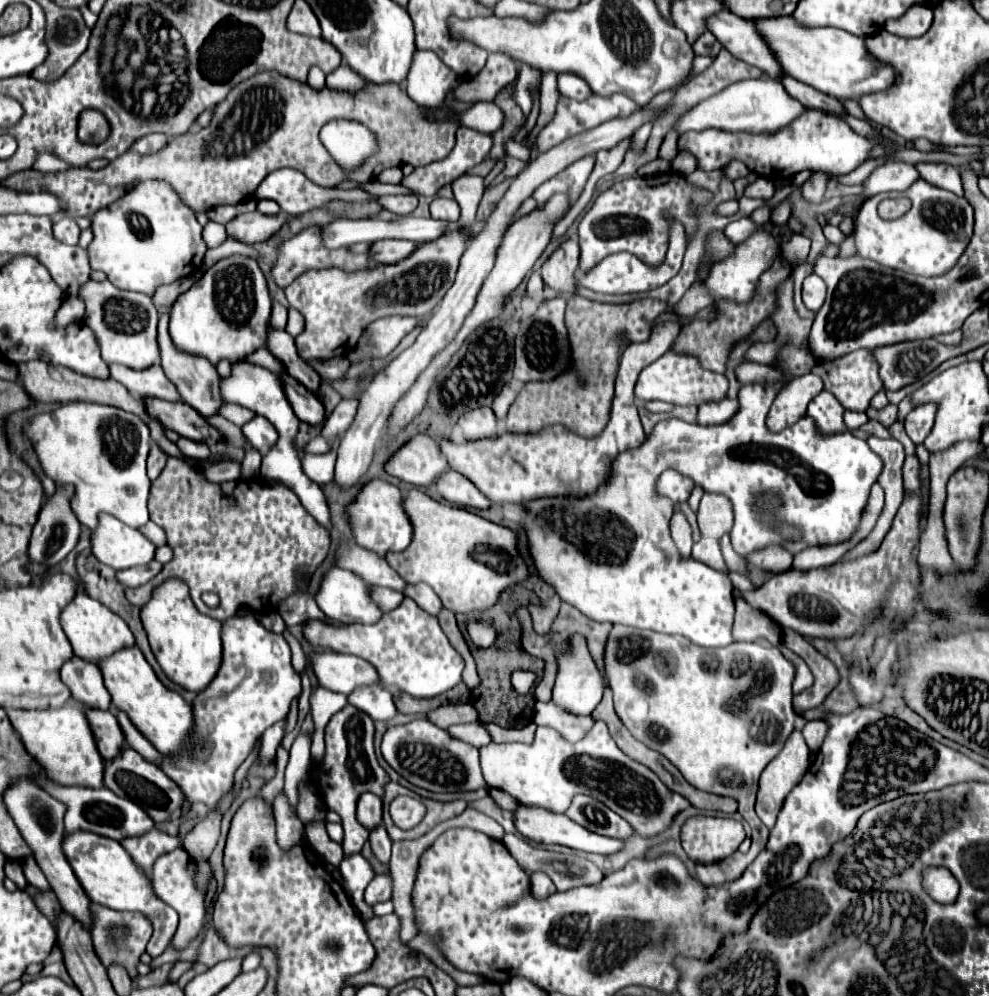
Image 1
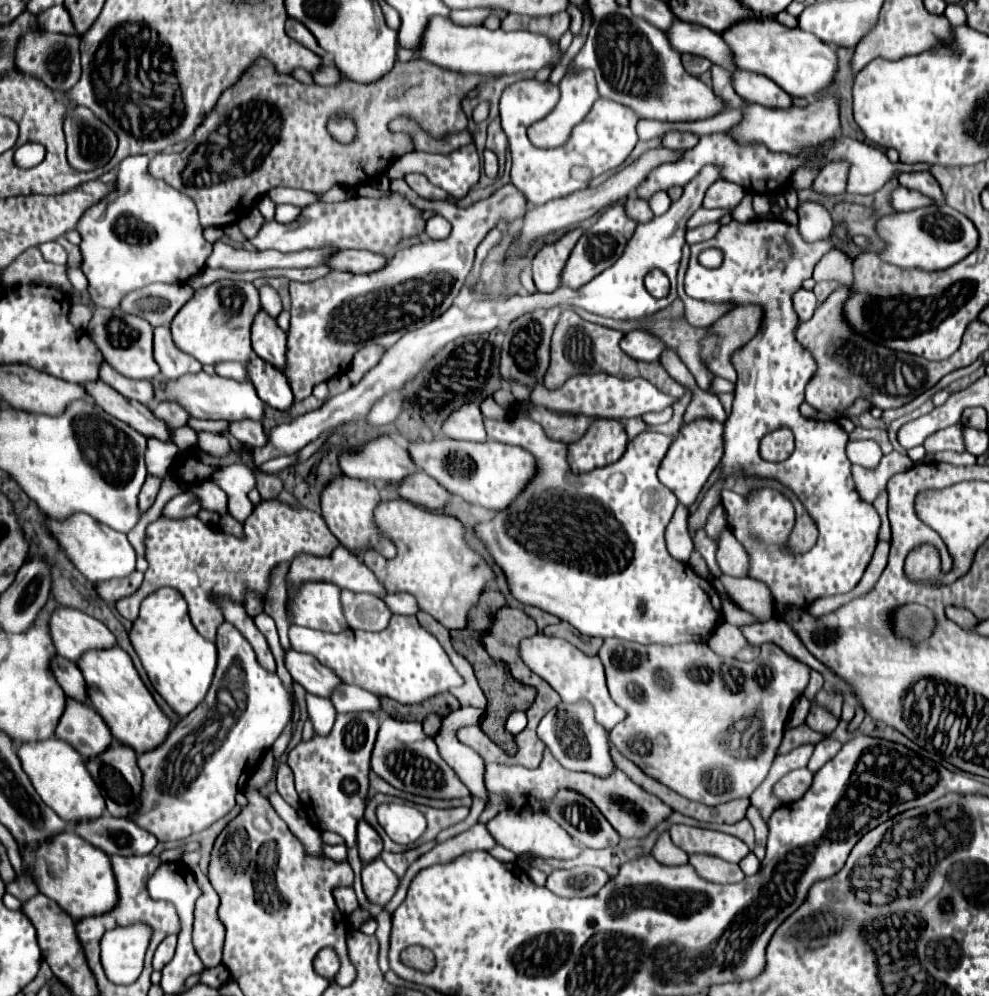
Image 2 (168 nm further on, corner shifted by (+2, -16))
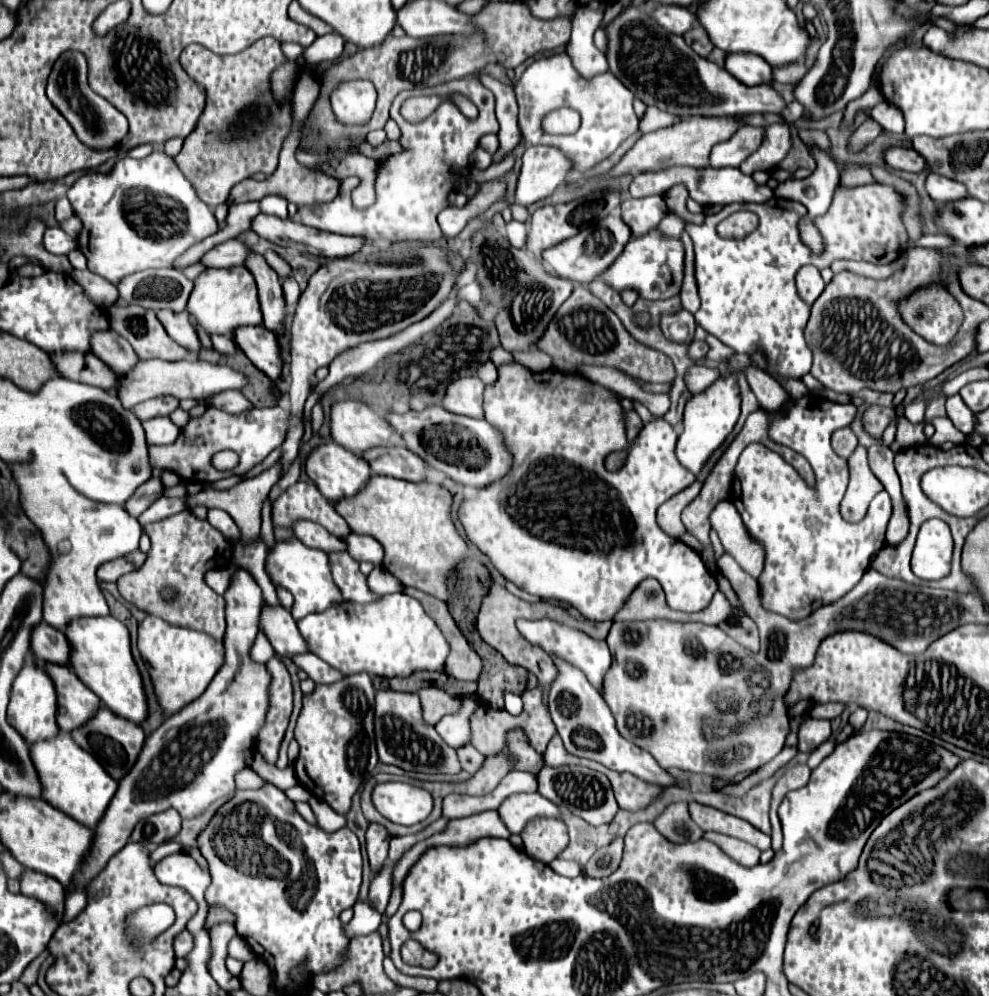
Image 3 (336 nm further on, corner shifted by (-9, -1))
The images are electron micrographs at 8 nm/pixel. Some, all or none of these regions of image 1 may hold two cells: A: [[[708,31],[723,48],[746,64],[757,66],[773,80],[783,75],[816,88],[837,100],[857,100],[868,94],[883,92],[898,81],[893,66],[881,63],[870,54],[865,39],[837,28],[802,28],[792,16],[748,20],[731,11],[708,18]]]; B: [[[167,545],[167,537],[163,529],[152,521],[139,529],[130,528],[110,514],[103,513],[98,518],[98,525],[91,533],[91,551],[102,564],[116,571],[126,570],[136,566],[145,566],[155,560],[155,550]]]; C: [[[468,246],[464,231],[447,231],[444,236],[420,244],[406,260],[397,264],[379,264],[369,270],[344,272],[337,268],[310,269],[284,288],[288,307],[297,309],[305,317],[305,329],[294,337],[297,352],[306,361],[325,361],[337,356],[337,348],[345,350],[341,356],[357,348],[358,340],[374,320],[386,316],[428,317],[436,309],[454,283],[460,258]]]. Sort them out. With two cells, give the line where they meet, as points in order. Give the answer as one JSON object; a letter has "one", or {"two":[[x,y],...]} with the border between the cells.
{"A":{"two":[[755,21],[754,23],[760,34],[775,53],[776,60],[786,74]]},"B":{"two":[[137,529],[147,537],[157,547]]},"C":"one"}

